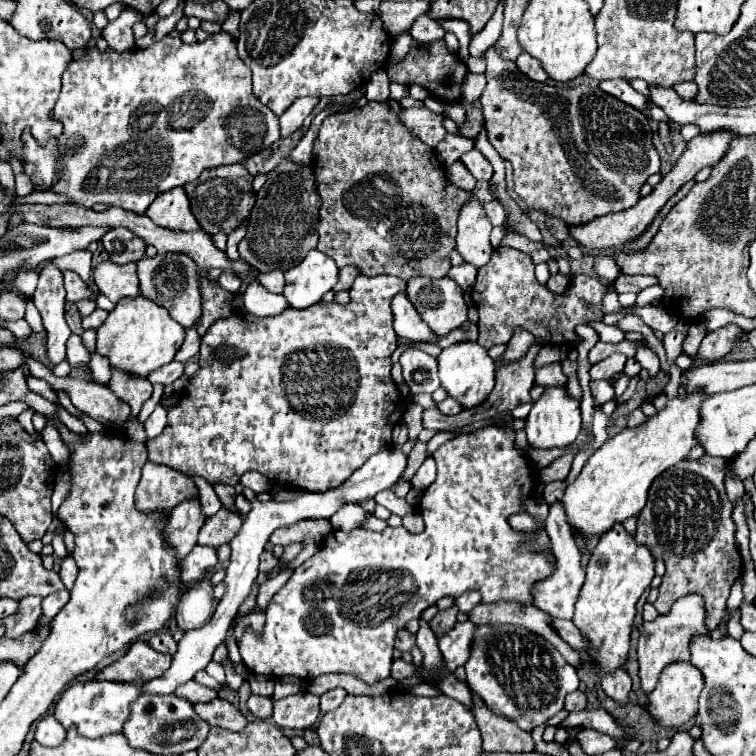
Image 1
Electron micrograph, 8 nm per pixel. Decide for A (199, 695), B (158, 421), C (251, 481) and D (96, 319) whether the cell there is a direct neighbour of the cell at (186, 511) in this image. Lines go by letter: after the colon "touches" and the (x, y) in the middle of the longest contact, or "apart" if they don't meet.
A: apart
B: apart
C: apart
D: apart

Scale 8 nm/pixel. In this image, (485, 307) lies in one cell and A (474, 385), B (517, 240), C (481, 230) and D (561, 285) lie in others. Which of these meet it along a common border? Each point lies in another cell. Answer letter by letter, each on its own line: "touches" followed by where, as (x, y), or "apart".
A: touches (481, 345)
B: touches (516, 249)
C: touches (488, 260)
D: touches (558, 293)

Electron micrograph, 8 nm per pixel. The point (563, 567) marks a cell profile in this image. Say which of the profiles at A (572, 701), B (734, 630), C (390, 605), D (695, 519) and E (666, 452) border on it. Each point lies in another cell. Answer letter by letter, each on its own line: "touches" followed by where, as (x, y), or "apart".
A: apart
B: apart
C: touches (539, 581)
D: apart
E: touches (565, 519)

